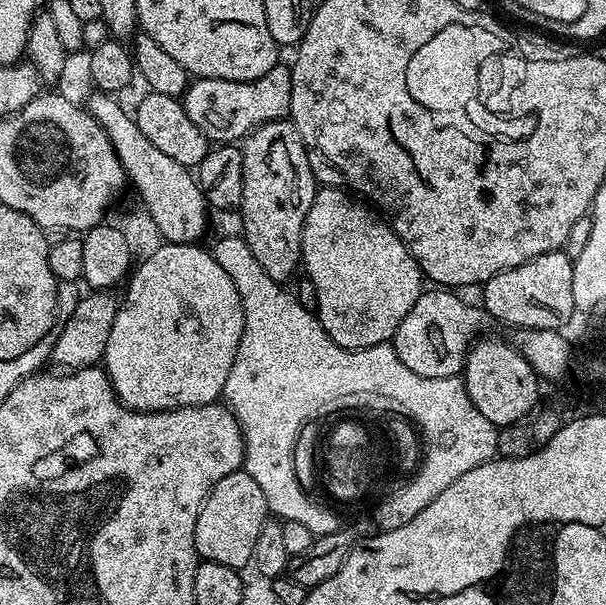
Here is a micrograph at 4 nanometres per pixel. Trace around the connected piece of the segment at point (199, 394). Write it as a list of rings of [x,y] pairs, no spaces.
[[[164,242],[154,254],[139,261],[127,281],[128,293],[119,301],[102,367],[114,386],[117,400],[136,412],[215,404],[223,397],[234,354],[238,354],[238,342],[242,342],[242,298],[238,298],[230,274],[218,266],[207,247],[200,247],[204,246]]]

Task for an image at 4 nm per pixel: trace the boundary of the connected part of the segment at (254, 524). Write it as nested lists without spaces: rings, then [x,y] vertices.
[[[246,471],[231,472],[210,490],[198,514],[198,526],[194,526],[194,546],[200,560],[218,562],[222,566],[241,569],[251,561],[254,542],[264,521],[269,519],[268,499],[262,494],[258,482]]]

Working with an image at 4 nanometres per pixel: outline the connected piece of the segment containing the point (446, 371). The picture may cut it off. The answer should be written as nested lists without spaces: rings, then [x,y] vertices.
[[[421,291],[418,302],[410,306],[410,314],[402,318],[402,326],[398,326],[390,343],[398,358],[402,358],[414,374],[422,374],[422,378],[460,376],[469,348],[483,333],[480,331],[484,328],[486,313],[483,307],[467,304],[455,291],[432,291],[436,292]]]

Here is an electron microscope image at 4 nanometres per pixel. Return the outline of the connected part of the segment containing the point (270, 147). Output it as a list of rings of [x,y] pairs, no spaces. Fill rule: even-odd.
[[[287,119],[270,121],[253,129],[242,140],[242,202],[238,209],[244,223],[243,238],[258,266],[270,278],[288,282],[301,267],[300,239],[318,181],[312,173],[310,153],[298,130]]]

